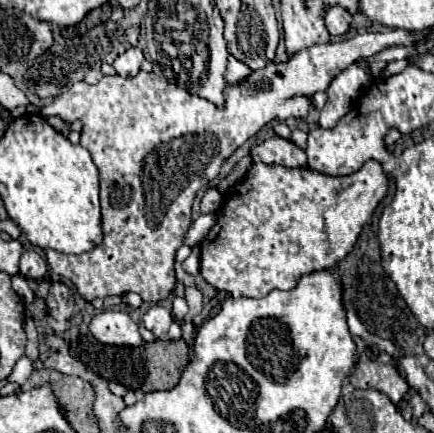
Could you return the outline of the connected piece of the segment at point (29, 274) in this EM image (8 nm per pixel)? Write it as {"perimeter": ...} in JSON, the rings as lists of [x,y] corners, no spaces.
{"perimeter":[[[26,250],[22,256],[20,256],[20,274],[24,278],[32,278],[32,280],[40,280],[44,278],[48,270],[48,262],[44,256],[40,256],[38,252],[32,252],[32,250]]]}

